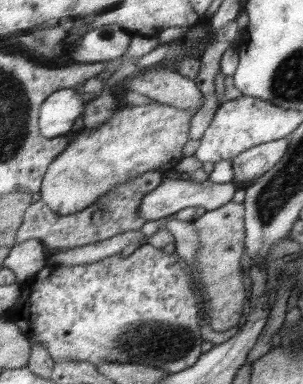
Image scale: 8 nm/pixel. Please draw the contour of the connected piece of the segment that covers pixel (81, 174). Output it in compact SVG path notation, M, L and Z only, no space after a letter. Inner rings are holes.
M201 93L201 103L193 109L175 109L167 103L153 101L141 107L119 107L101 127L81 129L71 135L71 147L59 155L51 165L47 179L43 183L43 201L57 215L75 215L91 207L99 197L109 193L113 187L141 177L145 171L171 171L183 157L181 149L189 141L191 117L205 103Z

